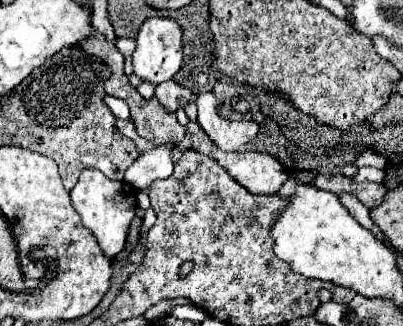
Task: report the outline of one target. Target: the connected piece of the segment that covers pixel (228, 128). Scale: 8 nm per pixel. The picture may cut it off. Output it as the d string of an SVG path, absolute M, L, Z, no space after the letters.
M212 91L196 95L198 125L224 151L236 151L256 137L258 125L254 121L228 121L218 113L218 97Z

